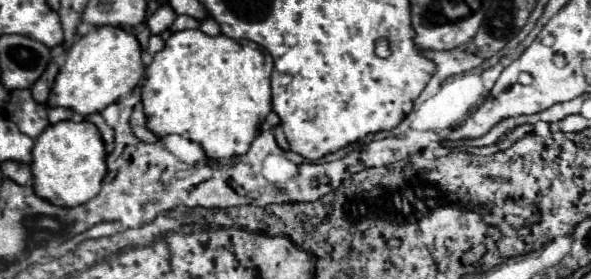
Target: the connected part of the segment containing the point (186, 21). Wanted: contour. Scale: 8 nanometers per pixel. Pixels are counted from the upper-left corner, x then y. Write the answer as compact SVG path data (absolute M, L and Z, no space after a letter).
M177 16L177 20L171 24L171 32L181 32L181 30L189 30L189 28L199 28L199 22L191 16Z

